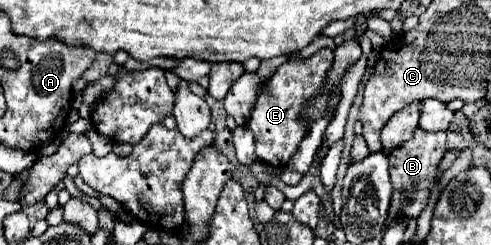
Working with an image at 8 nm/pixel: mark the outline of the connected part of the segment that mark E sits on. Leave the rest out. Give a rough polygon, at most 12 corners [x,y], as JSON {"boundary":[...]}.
{"boundary":[[334,52],[284,62],[246,126],[258,160],[284,168],[308,132],[298,122]]}

